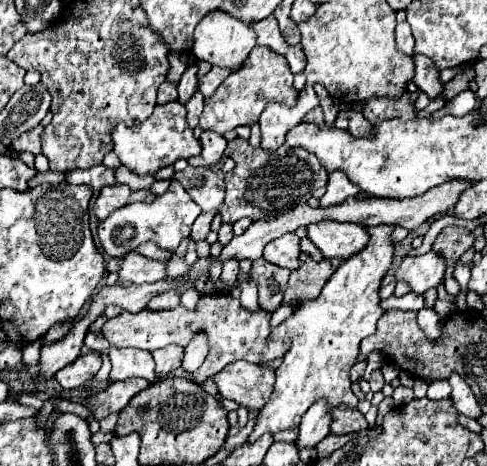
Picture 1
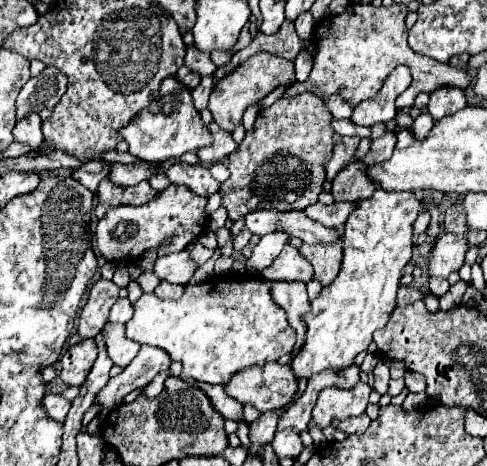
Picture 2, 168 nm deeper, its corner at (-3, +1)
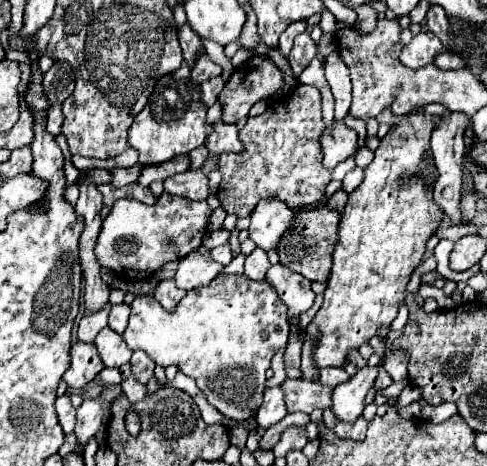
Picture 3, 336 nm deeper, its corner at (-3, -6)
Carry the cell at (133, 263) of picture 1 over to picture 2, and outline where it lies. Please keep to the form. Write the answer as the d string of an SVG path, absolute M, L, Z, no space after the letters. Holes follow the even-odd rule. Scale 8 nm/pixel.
M183 250L183 252L177 252L177 254L169 254L169 256L157 258L153 270L157 272L157 276L161 280L185 286L191 280L191 276L195 274L197 268L199 266L189 256L189 250Z

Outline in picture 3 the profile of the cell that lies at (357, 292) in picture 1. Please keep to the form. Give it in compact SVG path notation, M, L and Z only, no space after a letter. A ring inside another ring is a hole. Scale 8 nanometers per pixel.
M421 109L413 111L407 121L397 123L397 125L381 139L381 145L379 145L377 151L375 151L375 159L365 167L365 179L363 179L363 183L361 183L353 193L349 193L345 211L343 211L343 215L341 215L339 243L337 243L335 253L333 253L333 267L331 267L331 275L329 275L329 279L327 279L327 289L325 289L325 295L323 295L323 305L321 305L321 309L317 311L317 315L311 319L311 323L309 323L307 329L305 329L305 333L313 339L313 367L315 367L315 369L323 369L323 367L331 367L331 365L333 365L333 367L345 367L345 363L349 361L349 359L347 359L349 351L351 351L351 349L359 349L361 345L369 343L369 339L375 337L381 327L389 327L389 325L393 323L393 319L397 317L399 307L403 305L403 299L405 299L405 295L407 295L407 293L405 293L405 287L407 287L407 283L409 283L409 279L411 279L411 273L413 273L415 267L421 263L421 257L423 257L423 253L425 253L425 243L427 243L427 239L435 233L435 229L439 227L441 217L443 217L443 211L433 203L431 193L425 193L425 171L421 169L421 159L423 159L423 155L429 151L429 135L431 135L435 123L437 123L437 119L435 119L435 117L423 117L423 115L421 115Z

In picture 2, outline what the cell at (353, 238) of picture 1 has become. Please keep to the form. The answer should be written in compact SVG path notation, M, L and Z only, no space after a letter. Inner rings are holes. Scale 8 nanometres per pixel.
M255 210L245 216L245 228L259 236L269 232L285 232L301 238L305 244L331 244L333 240L339 240L339 232L335 228L327 228L307 218L303 210Z

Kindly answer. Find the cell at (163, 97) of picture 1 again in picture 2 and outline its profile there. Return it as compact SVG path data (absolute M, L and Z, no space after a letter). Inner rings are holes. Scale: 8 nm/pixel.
M181 66L181 68L177 70L177 76L179 76L179 80L181 80L183 84L187 84L187 88L195 88L195 86L201 82L201 76L195 74L195 72L191 72L187 66Z

